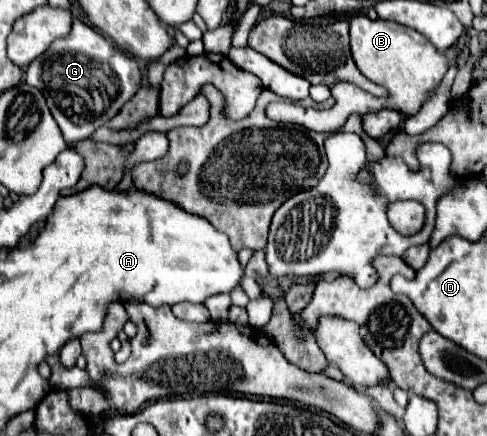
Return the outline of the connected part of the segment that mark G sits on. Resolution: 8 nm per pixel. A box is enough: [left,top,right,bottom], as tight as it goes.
[26,19,142,143]

